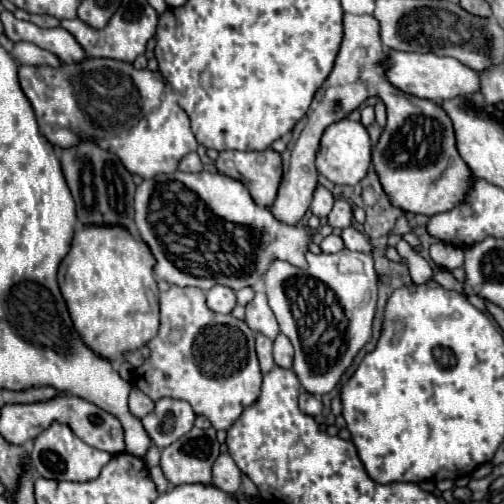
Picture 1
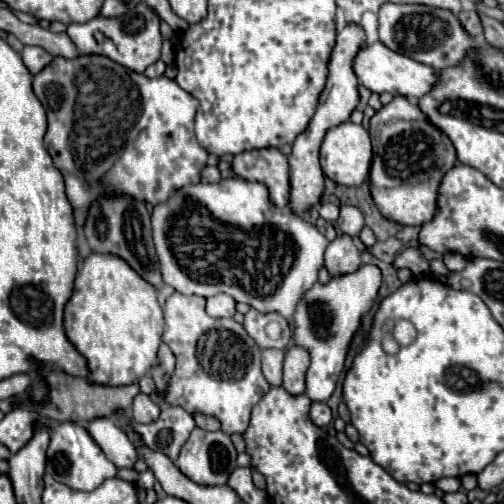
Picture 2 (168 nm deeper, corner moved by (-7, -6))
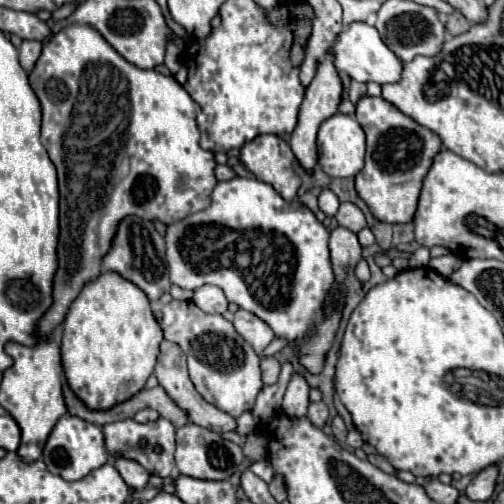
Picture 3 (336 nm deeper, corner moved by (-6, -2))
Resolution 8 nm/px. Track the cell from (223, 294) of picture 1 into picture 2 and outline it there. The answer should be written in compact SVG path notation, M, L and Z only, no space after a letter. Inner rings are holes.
M218 294L206 300L206 312L214 318L224 318L224 316L232 318L236 312L236 302L228 294Z

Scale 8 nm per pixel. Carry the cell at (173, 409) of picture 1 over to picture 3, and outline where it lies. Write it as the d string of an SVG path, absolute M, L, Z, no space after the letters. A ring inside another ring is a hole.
M131 418L127 420L119 420L113 424L105 424L103 426L103 436L105 436L105 448L109 458L115 456L123 456L127 460L135 460L139 462L149 474L155 474L159 478L169 478L173 468L175 468L175 426L171 422L167 422L165 418L159 418L155 422L147 422L147 424L139 424Z

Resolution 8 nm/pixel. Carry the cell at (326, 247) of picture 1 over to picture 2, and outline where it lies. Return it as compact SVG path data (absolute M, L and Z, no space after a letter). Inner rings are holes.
M338 236L334 242L326 248L326 268L330 274L344 274L356 270L360 266L360 252L352 244L350 236Z

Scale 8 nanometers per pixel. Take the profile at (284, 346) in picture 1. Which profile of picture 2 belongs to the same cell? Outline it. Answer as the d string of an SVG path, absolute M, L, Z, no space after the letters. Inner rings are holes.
M292 346L286 350L282 386L290 394L302 394L304 392L304 380L306 380L308 366L310 366L310 358L308 358L308 352L304 348Z

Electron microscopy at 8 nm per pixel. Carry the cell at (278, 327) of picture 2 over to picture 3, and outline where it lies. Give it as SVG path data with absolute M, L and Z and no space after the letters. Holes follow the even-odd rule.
M237 310L235 312L233 326L243 336L243 340L253 346L253 350L257 354L261 350L265 350L271 344L271 340L275 338L273 330L261 318L255 318L255 314L251 314L247 310Z

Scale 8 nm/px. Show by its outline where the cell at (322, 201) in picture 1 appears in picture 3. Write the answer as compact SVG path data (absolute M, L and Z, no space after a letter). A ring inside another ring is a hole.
M329 188L321 190L321 194L319 194L319 208L321 208L327 216L335 216L335 214L337 214L339 200L337 200L337 196L335 196Z

